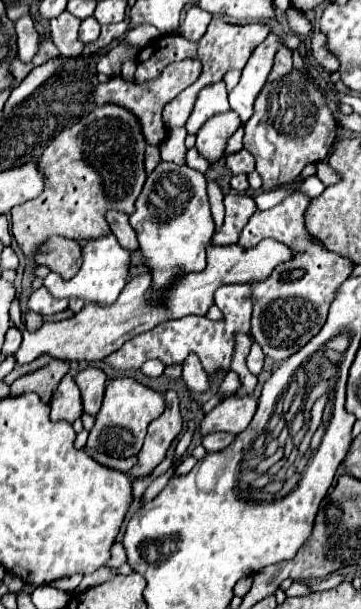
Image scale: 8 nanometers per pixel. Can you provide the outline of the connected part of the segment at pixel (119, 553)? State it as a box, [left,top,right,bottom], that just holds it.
[105,539,125,569]

